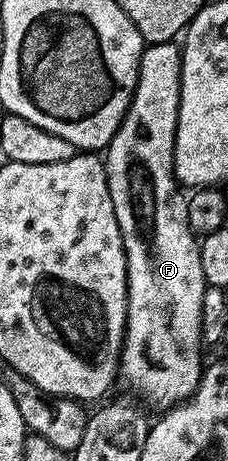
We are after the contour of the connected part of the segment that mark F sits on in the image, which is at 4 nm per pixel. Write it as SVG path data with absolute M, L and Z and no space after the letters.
M148 44L144 48L131 106L105 150L107 186L127 256L127 331L123 334L123 353L119 356L121 377L159 411L166 411L193 396L205 368L201 299L208 284L201 271L197 234L189 223L188 198L185 193L183 197L184 190L175 175L182 62L178 44Z

